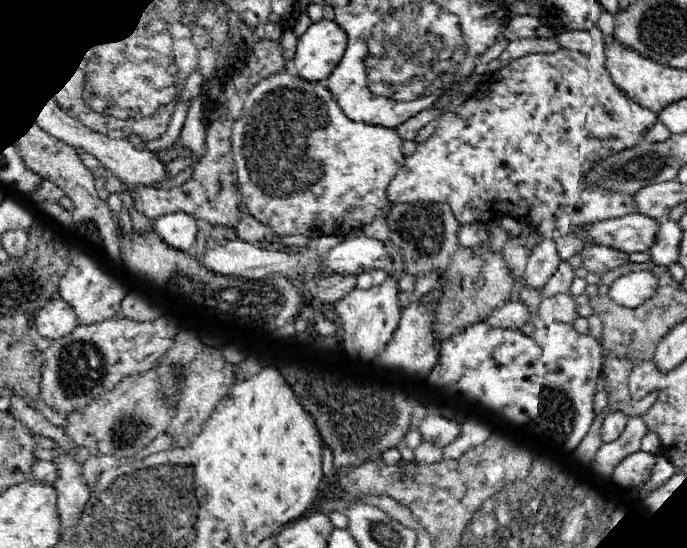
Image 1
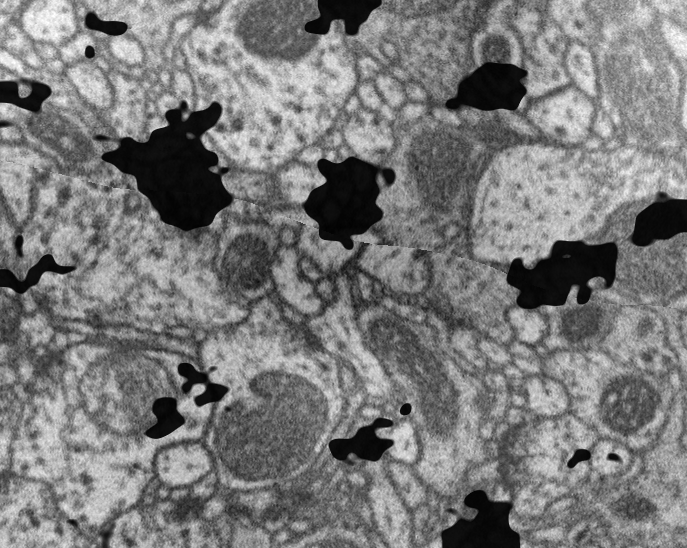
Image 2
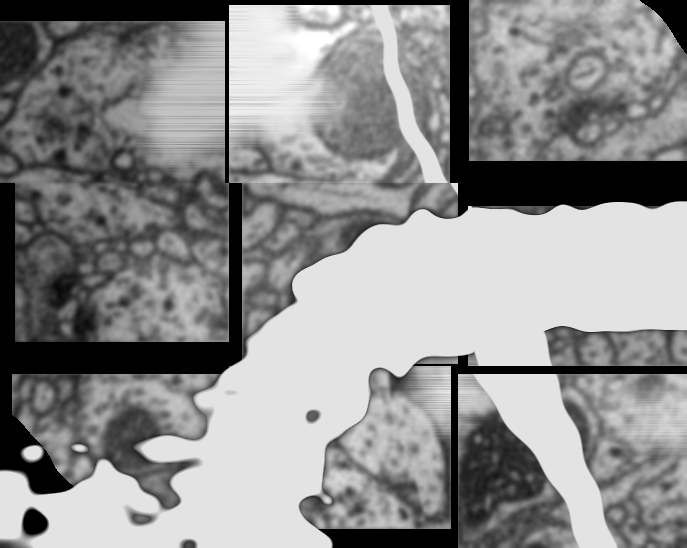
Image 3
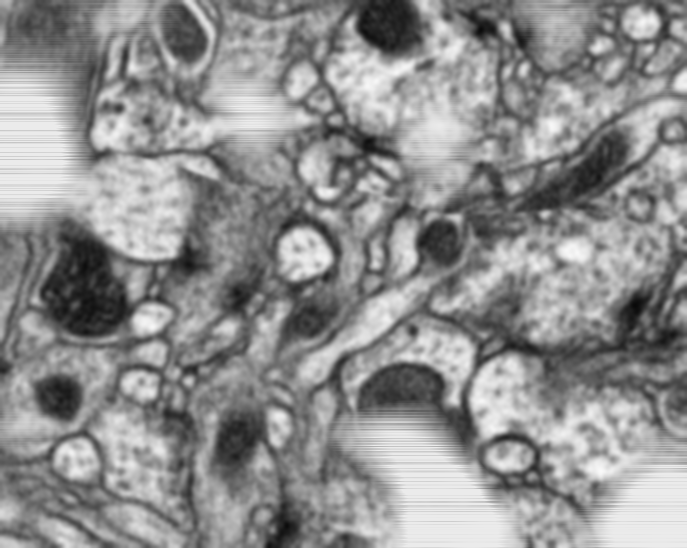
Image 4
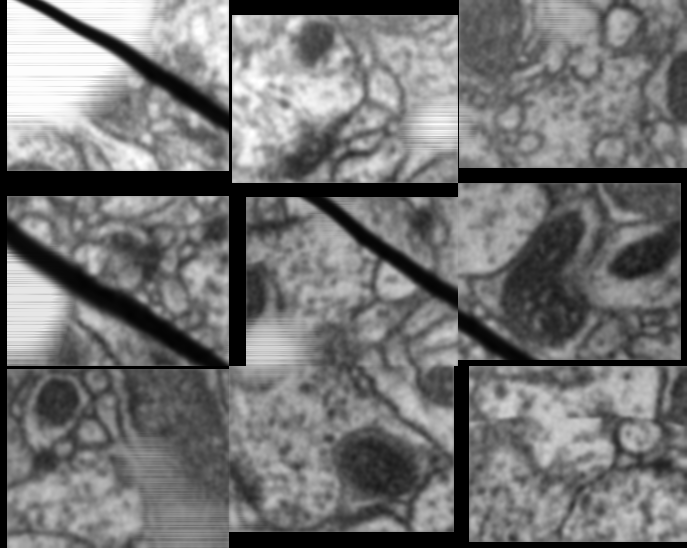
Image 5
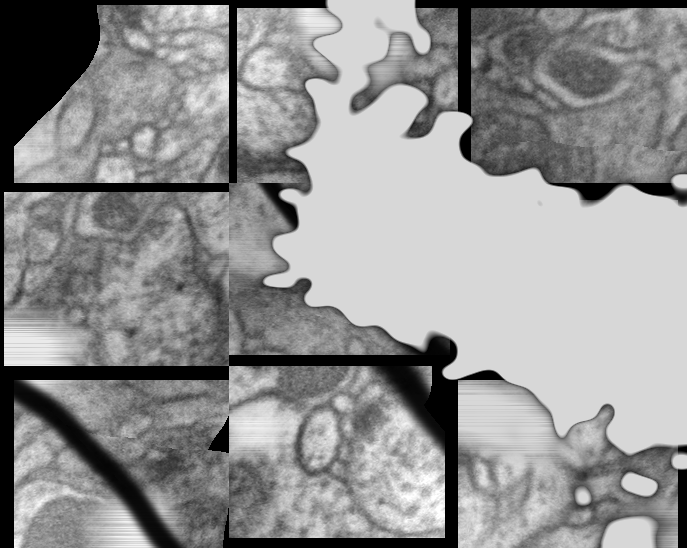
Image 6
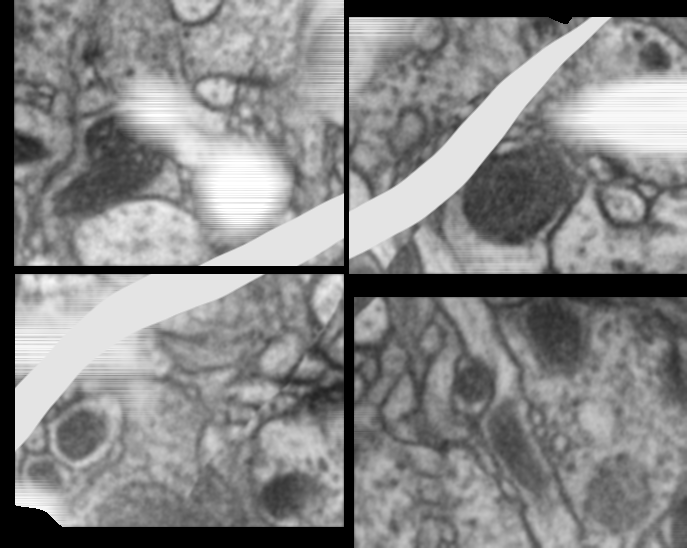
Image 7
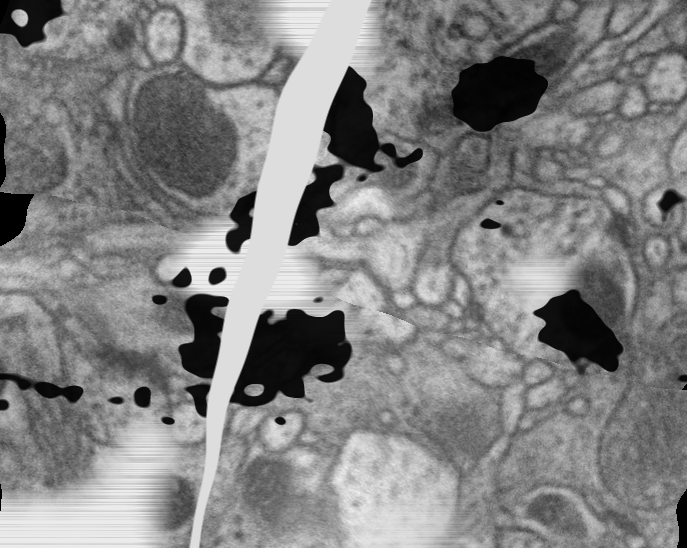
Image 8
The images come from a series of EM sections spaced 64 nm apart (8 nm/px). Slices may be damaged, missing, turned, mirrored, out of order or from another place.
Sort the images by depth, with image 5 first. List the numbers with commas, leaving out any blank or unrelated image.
5, 7, 3, 4, 6, 8, 2, 1

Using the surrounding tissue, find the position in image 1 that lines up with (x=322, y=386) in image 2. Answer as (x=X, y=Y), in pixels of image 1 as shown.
(x=280, y=207)

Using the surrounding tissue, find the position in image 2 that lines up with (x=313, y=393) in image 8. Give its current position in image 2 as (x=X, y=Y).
(x=486, y=307)

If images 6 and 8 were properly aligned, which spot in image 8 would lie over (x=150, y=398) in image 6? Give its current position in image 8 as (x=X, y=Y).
(x=34, y=296)

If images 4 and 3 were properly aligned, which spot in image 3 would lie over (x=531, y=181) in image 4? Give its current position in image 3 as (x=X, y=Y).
(x=157, y=186)

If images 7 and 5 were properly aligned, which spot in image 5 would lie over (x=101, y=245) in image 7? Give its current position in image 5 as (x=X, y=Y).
(x=521, y=204)

